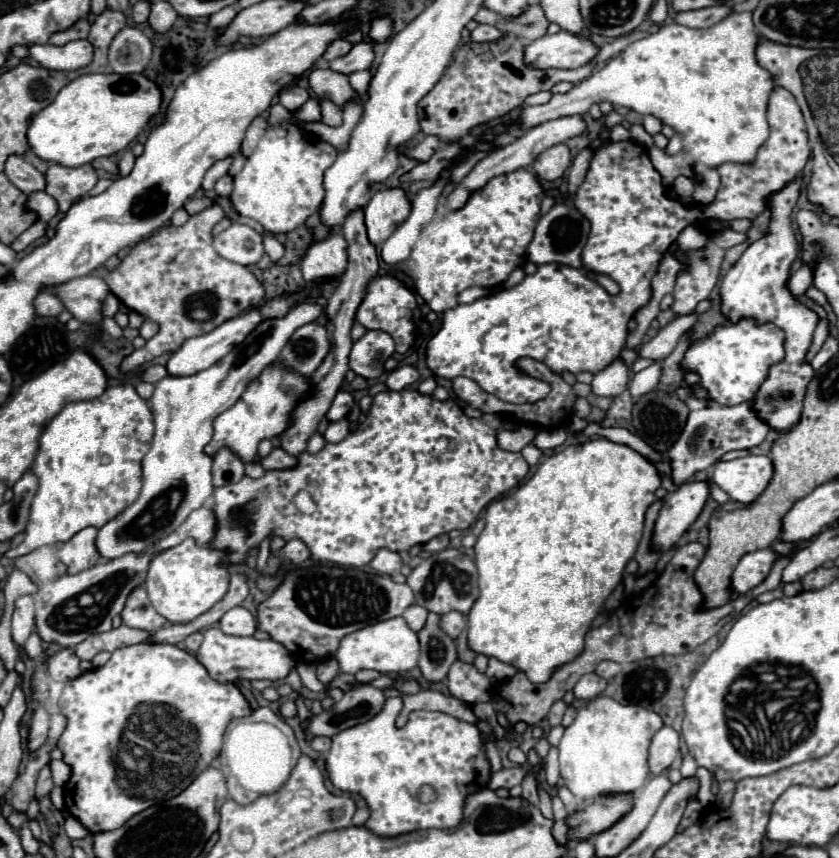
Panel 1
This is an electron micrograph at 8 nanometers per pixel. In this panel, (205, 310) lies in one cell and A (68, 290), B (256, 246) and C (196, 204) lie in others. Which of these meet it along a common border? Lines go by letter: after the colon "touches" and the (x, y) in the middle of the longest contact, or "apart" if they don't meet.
A: touches (106, 284)
B: touches (225, 258)
C: touches (202, 210)

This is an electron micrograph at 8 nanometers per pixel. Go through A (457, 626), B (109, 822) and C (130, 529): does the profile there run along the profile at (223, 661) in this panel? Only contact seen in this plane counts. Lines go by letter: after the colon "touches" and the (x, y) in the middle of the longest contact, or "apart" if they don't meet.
A: apart
B: touches (209, 674)
C: apart

